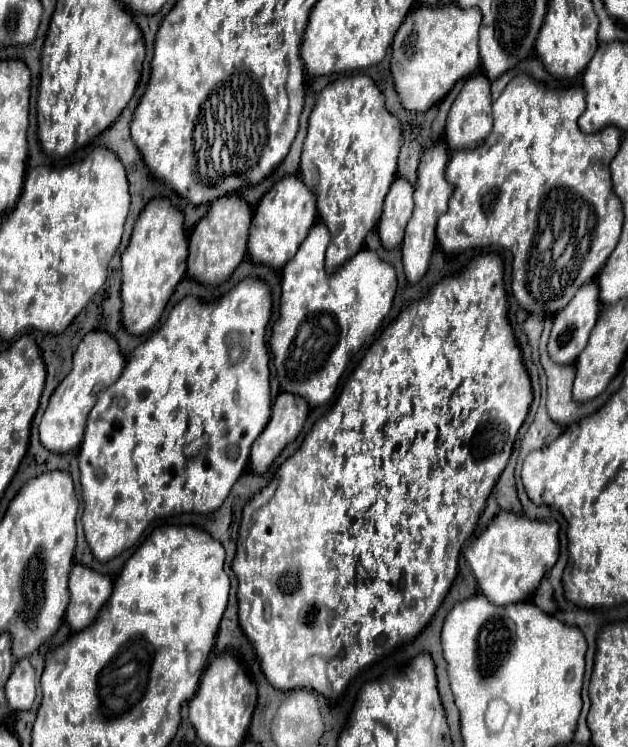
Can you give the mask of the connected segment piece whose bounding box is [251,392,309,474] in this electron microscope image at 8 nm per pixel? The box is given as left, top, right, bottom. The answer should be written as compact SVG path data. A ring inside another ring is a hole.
M281 392L277 396L271 420L251 448L251 468L255 472L265 474L279 452L297 438L305 424L307 412L309 404L303 398L289 392Z

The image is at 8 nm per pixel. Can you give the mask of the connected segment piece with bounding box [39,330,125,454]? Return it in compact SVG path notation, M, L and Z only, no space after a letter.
M93 330L85 334L73 356L71 372L53 392L49 406L41 418L41 424L39 424L41 444L51 452L61 452L61 454L79 448L83 440L87 416L97 402L97 394L109 388L111 384L115 384L123 368L125 368L125 358L121 354L121 348L107 330Z

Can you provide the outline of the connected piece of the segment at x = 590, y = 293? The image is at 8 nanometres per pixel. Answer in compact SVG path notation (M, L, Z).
M589 280L577 290L577 296L573 296L569 306L565 306L561 312L555 314L553 330L551 330L551 338L549 338L549 356L551 356L553 362L575 364L577 356L585 348L587 338L589 338L589 334L591 334L591 330L597 322L599 310L601 310L601 302L599 302L599 296L597 296L597 282Z

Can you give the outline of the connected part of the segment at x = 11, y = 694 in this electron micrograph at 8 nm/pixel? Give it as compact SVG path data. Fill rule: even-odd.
M27 658L19 660L5 686L7 704L11 710L29 710L35 702L35 670Z

